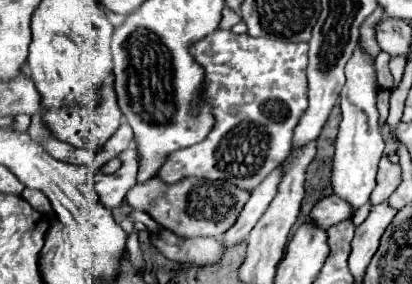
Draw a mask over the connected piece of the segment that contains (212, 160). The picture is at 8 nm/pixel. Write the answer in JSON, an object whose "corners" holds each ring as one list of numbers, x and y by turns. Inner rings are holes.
{"corners":[[218,28,192,44,190,54,204,68,204,98,194,100,192,112,198,112,196,106,200,102,210,104,214,126,204,142,168,154,156,176,166,184,176,184,188,176,226,180,252,192,290,156,294,128,308,108,308,44,252,38]]}

